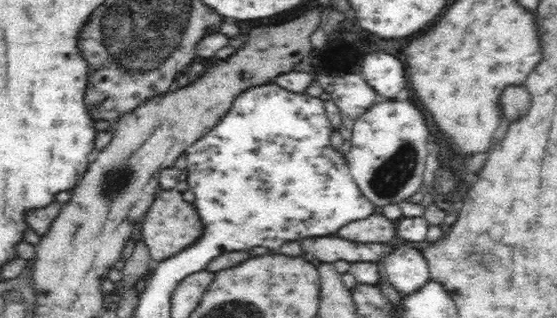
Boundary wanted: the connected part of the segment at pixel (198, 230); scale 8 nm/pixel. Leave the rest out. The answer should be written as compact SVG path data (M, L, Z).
M176 189L158 190L150 209L141 220L141 236L145 246L149 249L151 258L156 262L171 258L185 250L187 246L195 244L203 234L203 224L197 215L193 204L186 202L182 192Z

